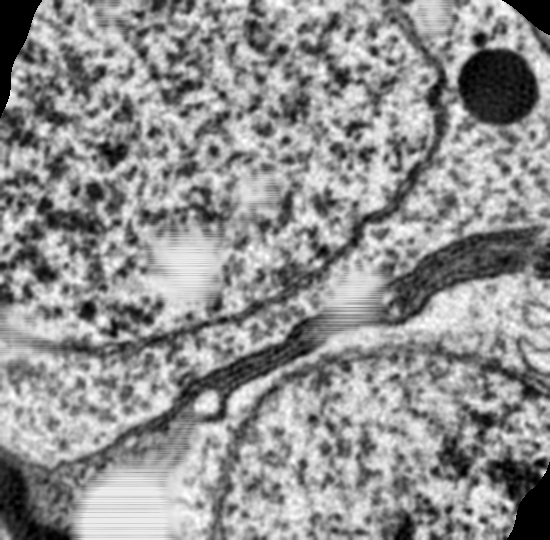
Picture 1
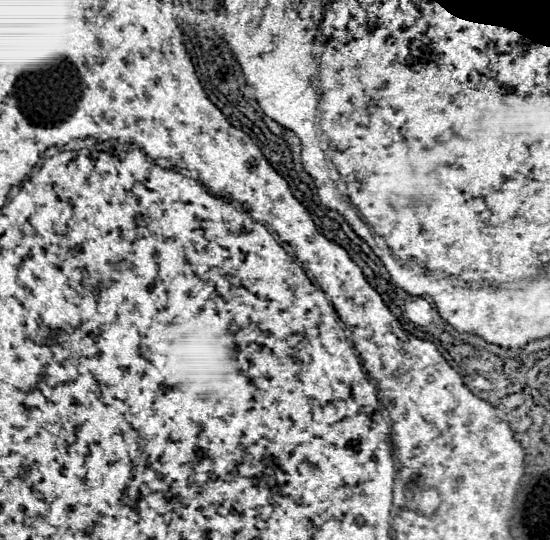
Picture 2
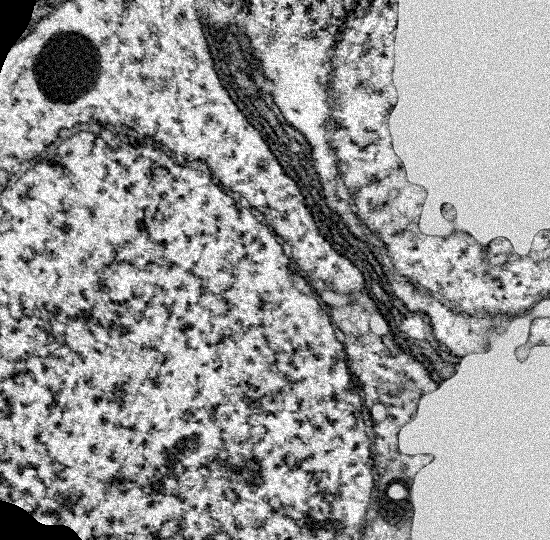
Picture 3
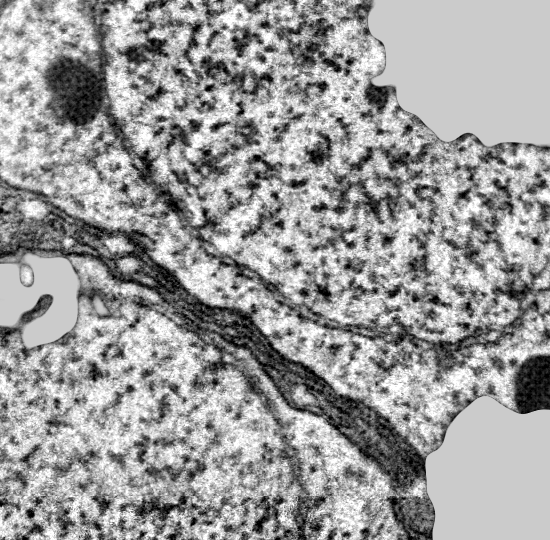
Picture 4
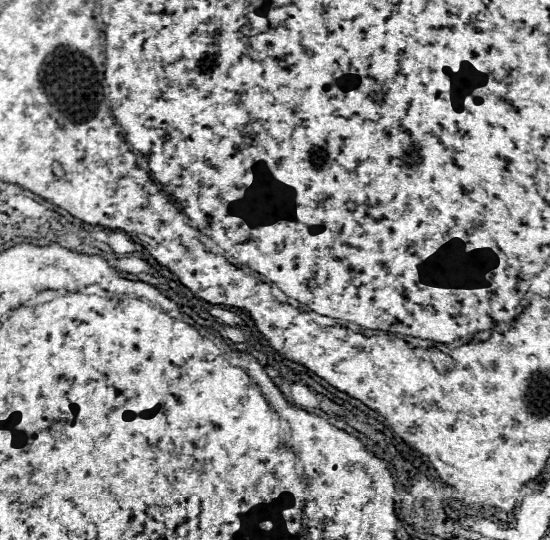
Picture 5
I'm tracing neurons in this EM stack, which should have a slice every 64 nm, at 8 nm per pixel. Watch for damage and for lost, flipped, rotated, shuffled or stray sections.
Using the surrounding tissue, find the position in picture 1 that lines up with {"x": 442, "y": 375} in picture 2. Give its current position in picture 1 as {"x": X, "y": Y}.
{"x": 137, "y": 411}

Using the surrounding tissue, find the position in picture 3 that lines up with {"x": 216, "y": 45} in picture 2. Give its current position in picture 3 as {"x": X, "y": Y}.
{"x": 239, "y": 40}

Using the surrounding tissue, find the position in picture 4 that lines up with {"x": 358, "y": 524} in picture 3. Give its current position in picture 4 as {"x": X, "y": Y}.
{"x": 107, "y": 62}

